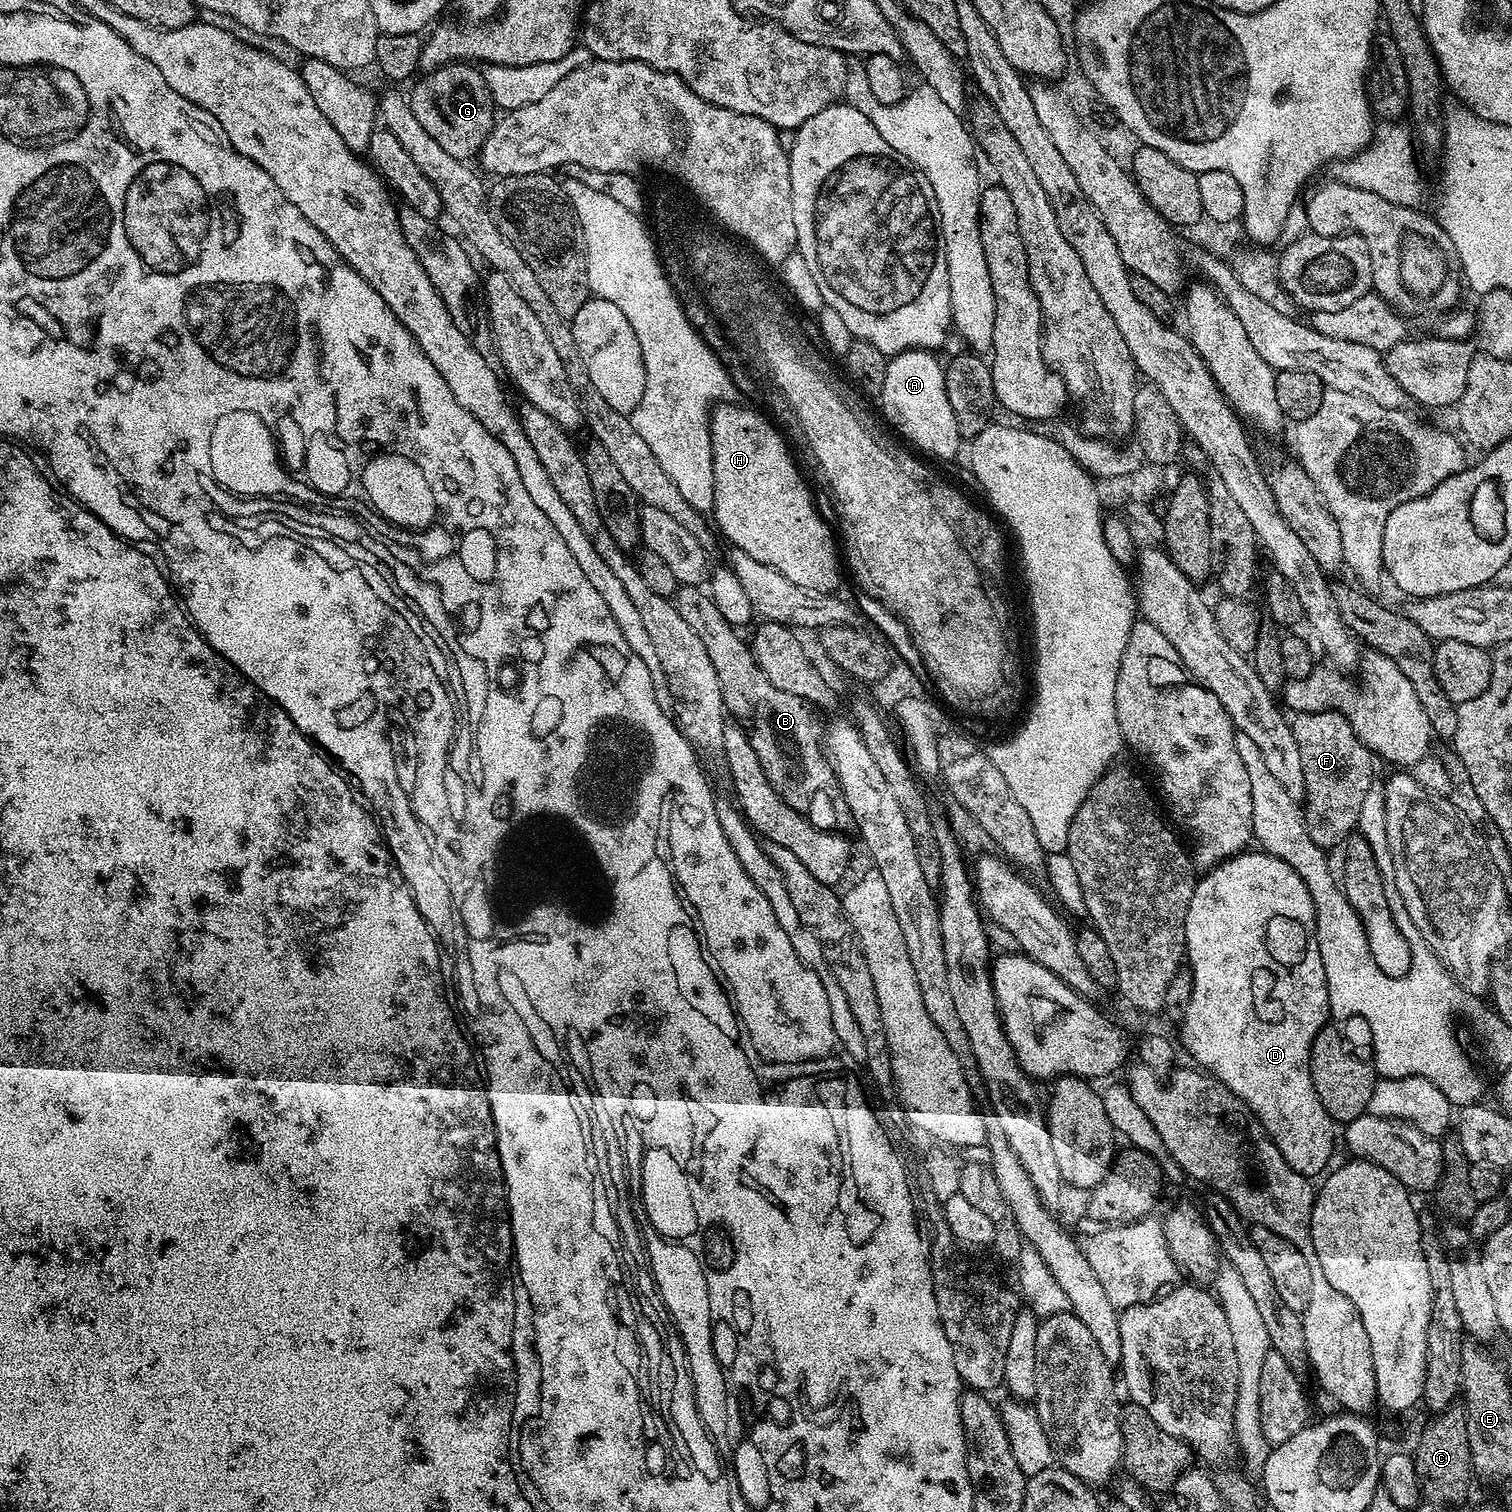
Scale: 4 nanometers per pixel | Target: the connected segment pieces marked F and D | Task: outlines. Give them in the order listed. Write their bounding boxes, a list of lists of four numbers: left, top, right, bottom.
[[1291,711,1374,850],[1179,850,1338,1178]]

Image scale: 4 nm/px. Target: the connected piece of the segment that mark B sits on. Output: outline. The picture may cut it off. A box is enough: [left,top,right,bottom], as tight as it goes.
[674,584,850,829]

